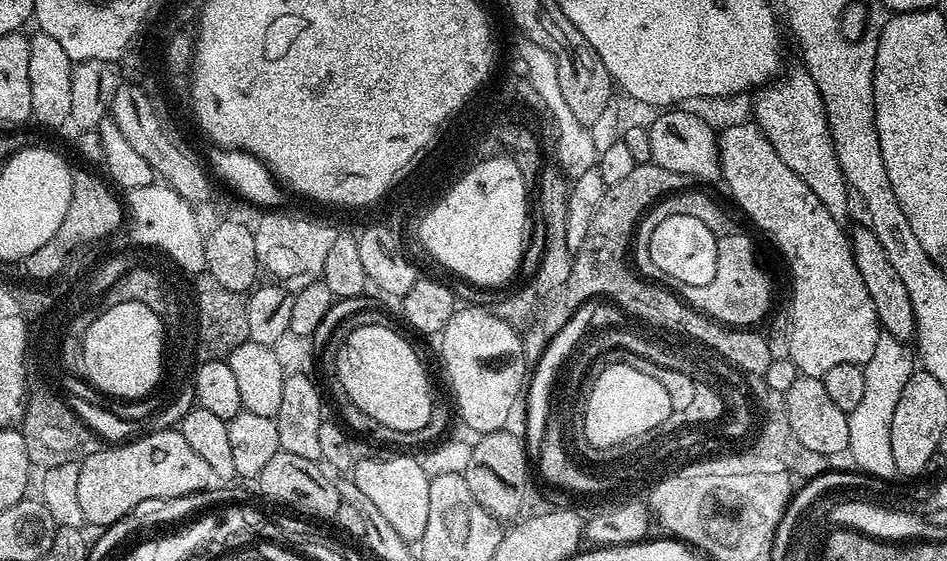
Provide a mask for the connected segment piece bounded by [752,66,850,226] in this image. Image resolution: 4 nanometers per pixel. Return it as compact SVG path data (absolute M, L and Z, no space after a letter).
M797 66L783 72L755 93L756 101L752 104L752 112L756 115L754 123L770 146L778 150L778 158L782 158L782 162L786 162L786 166L790 166L790 170L818 194L822 206L830 210L830 218L842 226L847 225L850 185L838 166L836 144L828 132L828 115L822 94L807 68Z

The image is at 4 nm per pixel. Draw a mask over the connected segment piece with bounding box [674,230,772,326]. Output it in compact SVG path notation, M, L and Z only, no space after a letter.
M747 231L731 234L717 239L718 267L714 278L706 286L676 284L674 291L685 304L703 312L717 324L729 326L756 326L764 315L769 315L768 307L772 304L772 280L764 273L760 260L756 257L756 244L748 237Z

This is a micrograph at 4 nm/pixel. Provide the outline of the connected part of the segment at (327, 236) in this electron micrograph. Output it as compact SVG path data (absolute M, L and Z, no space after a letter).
M268 210L254 224L254 250L256 261L261 269L269 272L273 281L279 282L289 290L299 290L310 286L310 282L321 279L322 266L326 264L326 253L334 243L337 229L323 224L320 220L311 220L308 216L291 216L283 210Z

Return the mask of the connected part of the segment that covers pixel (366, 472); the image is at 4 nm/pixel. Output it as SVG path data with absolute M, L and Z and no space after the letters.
M400 455L404 456L388 456L385 460L357 459L350 476L404 540L419 542L426 530L426 518L430 516L430 473L419 459L412 457L415 455Z

